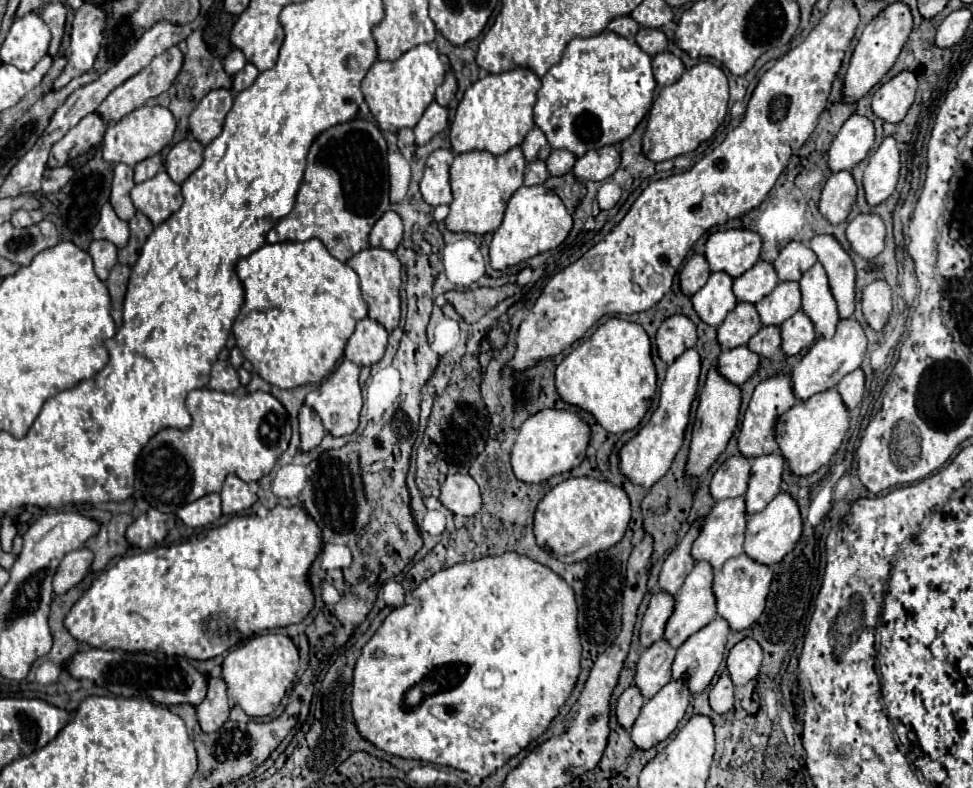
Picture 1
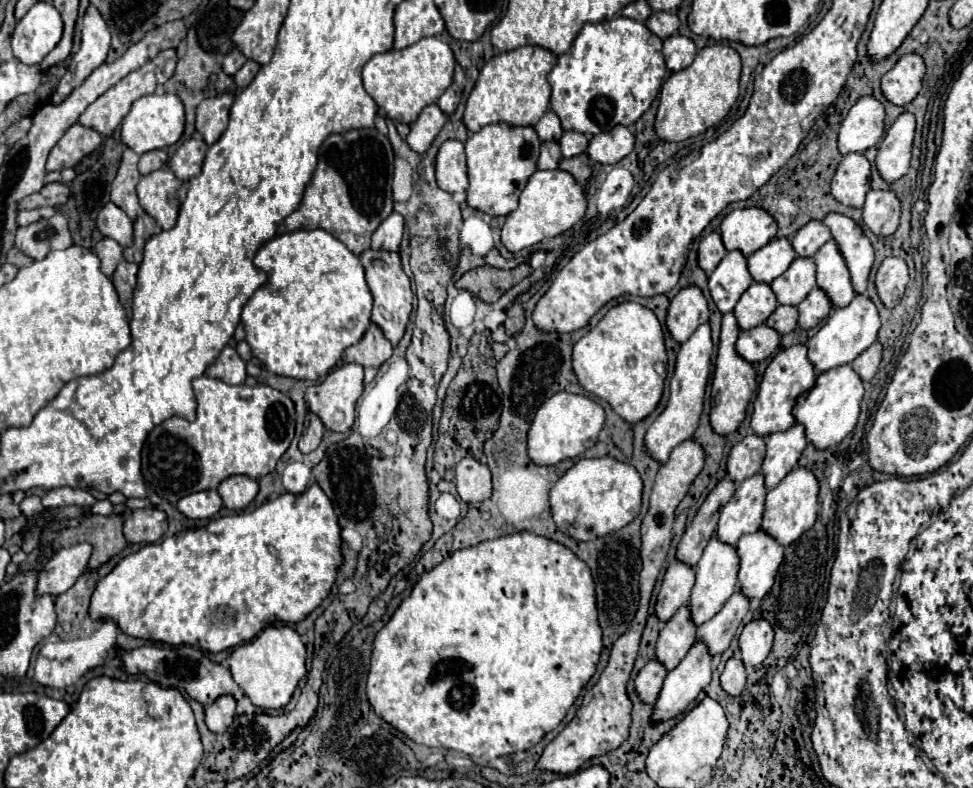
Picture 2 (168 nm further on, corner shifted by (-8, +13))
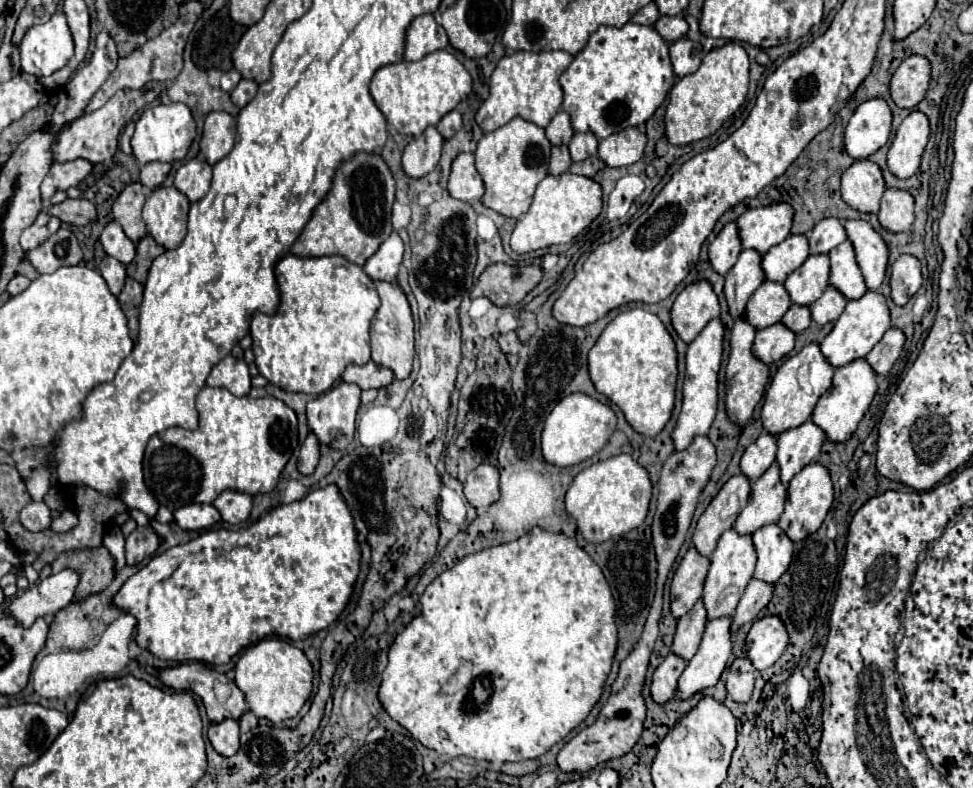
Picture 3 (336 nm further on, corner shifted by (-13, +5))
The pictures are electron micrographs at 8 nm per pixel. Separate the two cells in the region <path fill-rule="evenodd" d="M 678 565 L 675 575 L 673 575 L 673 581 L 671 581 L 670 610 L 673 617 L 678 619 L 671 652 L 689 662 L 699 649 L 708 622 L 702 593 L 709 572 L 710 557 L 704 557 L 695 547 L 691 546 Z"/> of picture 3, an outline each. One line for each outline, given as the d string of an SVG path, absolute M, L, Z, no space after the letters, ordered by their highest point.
M691 546L678 565L673 581L671 581L670 596L670 610L676 619L687 614L696 601L702 600L710 557L704 557L695 547Z
M696 601L692 609L677 621L671 652L689 662L699 649L707 622L703 601Z

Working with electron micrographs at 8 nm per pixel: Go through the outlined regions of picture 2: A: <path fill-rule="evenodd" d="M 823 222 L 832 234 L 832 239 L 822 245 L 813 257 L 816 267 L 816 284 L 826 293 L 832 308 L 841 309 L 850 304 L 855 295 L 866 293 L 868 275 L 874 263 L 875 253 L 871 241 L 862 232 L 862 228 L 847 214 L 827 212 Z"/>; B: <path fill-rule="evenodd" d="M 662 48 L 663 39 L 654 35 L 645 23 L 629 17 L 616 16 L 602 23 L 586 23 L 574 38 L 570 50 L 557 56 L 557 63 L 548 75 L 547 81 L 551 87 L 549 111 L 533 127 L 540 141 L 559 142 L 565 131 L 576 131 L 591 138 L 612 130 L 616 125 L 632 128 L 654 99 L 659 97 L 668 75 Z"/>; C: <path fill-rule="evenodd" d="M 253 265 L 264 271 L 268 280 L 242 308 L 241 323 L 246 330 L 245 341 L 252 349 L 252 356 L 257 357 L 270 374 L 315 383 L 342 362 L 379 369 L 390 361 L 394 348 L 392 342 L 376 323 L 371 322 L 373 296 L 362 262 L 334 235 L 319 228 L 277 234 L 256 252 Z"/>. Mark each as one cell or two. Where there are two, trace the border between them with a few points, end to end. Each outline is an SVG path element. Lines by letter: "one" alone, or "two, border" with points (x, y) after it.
A: two, border (833, 237), (849, 272), (851, 286), (857, 293)
B: two, border (549, 110), (557, 116), (564, 131)
C: two, border (371, 322), (365, 328), (359, 341), (351, 344), (344, 351), (343, 361)

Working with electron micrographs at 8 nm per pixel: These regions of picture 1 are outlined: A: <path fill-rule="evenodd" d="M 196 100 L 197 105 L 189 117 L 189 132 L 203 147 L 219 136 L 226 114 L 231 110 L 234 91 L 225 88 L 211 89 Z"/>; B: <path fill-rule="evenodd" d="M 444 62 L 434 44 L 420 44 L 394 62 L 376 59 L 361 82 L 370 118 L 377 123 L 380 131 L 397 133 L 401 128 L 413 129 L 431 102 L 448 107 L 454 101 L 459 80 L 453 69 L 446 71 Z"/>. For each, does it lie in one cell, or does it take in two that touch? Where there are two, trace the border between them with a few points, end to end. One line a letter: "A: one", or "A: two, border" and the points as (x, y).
A: one
B: two, border (447, 71), (435, 90), (435, 100)

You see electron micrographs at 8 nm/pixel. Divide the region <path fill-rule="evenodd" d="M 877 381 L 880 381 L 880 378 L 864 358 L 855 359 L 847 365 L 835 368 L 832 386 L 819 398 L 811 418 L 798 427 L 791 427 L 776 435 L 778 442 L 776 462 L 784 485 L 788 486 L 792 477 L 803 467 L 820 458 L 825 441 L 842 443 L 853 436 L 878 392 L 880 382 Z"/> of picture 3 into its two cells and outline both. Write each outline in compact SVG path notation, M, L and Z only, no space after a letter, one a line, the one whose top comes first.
M864 358L835 368L832 386L821 395L811 415L813 423L824 429L828 440L842 443L853 436L878 392L880 382L877 381L880 381L880 378Z
M811 418L776 437L776 462L780 468L781 481L786 486L803 467L820 458L822 446L828 441L824 429L815 425Z

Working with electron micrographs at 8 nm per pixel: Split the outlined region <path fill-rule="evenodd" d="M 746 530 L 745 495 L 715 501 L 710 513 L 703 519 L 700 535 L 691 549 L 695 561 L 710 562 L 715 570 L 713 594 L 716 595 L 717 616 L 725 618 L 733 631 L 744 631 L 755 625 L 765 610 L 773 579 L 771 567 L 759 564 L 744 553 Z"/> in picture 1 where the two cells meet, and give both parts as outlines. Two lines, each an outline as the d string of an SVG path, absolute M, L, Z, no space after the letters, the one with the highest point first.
M745 495L714 502L710 513L703 519L700 535L692 545L691 553L695 561L710 562L713 570L721 569L724 562L744 553L747 513Z
M745 553L724 562L721 569L715 571L713 578L717 616L725 618L733 631L744 631L755 625L765 610L766 597L768 597L772 579L771 567L759 564Z

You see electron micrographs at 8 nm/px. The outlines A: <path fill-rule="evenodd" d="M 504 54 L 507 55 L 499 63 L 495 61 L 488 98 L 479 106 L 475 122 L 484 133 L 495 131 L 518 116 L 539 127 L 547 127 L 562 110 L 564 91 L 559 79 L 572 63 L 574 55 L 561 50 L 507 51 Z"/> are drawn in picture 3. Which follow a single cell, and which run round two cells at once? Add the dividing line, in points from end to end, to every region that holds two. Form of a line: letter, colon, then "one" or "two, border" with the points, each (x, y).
A: one

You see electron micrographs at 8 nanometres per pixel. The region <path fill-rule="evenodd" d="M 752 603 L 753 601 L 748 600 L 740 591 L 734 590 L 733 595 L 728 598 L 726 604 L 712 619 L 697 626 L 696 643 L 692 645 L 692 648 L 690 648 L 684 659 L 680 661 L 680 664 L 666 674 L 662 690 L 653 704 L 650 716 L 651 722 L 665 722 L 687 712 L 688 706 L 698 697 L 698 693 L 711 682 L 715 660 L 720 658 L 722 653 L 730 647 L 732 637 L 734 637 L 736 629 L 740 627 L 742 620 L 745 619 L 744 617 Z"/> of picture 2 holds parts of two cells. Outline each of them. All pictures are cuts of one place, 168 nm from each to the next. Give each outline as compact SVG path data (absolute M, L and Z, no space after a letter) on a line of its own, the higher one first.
M734 590L733 595L712 619L697 626L696 642L701 642L708 648L710 657L717 660L730 647L732 637L752 603L753 601L748 600L740 591Z
M696 642L688 651L688 654L680 661L675 669L667 672L663 681L662 690L653 704L653 710L650 716L651 722L660 723L674 719L674 717L685 714L688 706L698 697L700 693L711 682L715 659L708 654L708 648L705 648L701 642Z

